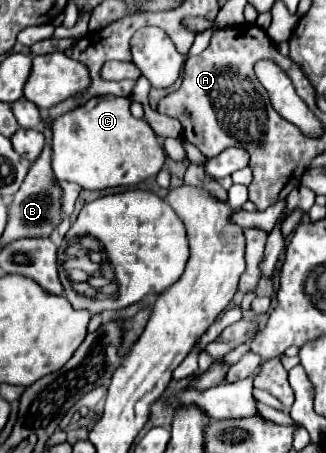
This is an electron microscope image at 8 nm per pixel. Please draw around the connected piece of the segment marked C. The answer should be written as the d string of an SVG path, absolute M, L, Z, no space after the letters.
M103 95L87 101L83 107L77 107L59 119L53 121L53 171L59 181L71 181L81 185L83 189L107 189L107 187L129 187L137 185L149 177L155 177L165 161L167 153L155 135L155 131L149 127L147 121L135 119L129 111L129 99L125 97L113 97Z

